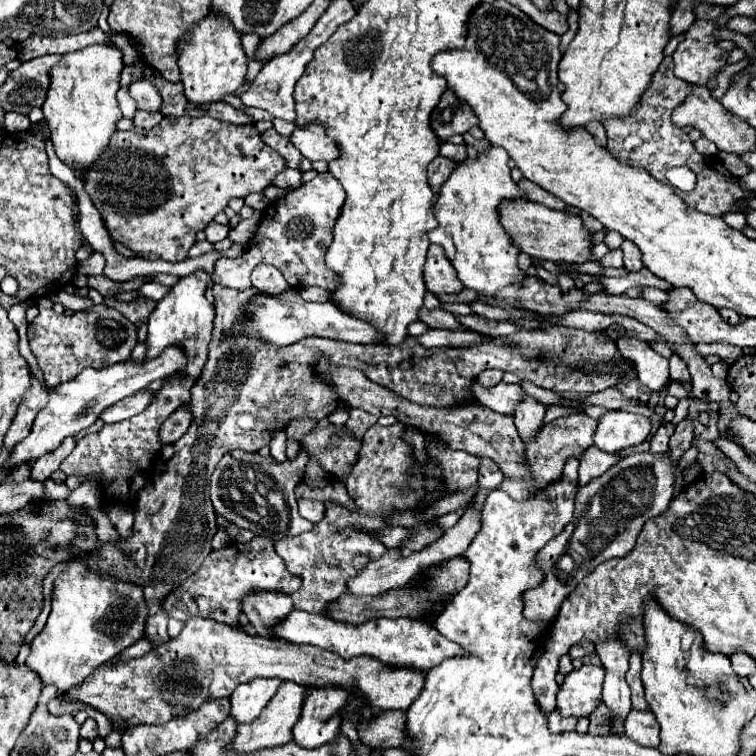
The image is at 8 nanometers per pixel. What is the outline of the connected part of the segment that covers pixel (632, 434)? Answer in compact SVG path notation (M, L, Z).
M623 410L607 412L597 426L595 446L603 452L621 452L631 446L639 446L647 440L651 432L651 422L647 416L631 414Z

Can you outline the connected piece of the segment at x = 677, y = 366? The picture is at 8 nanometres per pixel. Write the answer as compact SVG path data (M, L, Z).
M673 354L671 358L669 358L669 364L671 364L671 380L689 380L689 368L687 368L687 362L681 358L681 356L677 356L677 354Z

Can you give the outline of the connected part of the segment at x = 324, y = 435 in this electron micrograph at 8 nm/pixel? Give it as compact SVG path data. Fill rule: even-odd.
M329 424L323 430L309 432L301 446L307 448L309 456L315 456L321 460L321 466L325 472L333 476L347 476L351 466L357 462L359 456L359 444L343 430L343 426Z

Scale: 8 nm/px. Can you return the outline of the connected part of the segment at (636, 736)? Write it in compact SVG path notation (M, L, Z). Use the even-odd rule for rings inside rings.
M631 710L631 714L625 720L625 734L641 746L657 748L657 744L659 744L659 724L657 724L653 712Z

